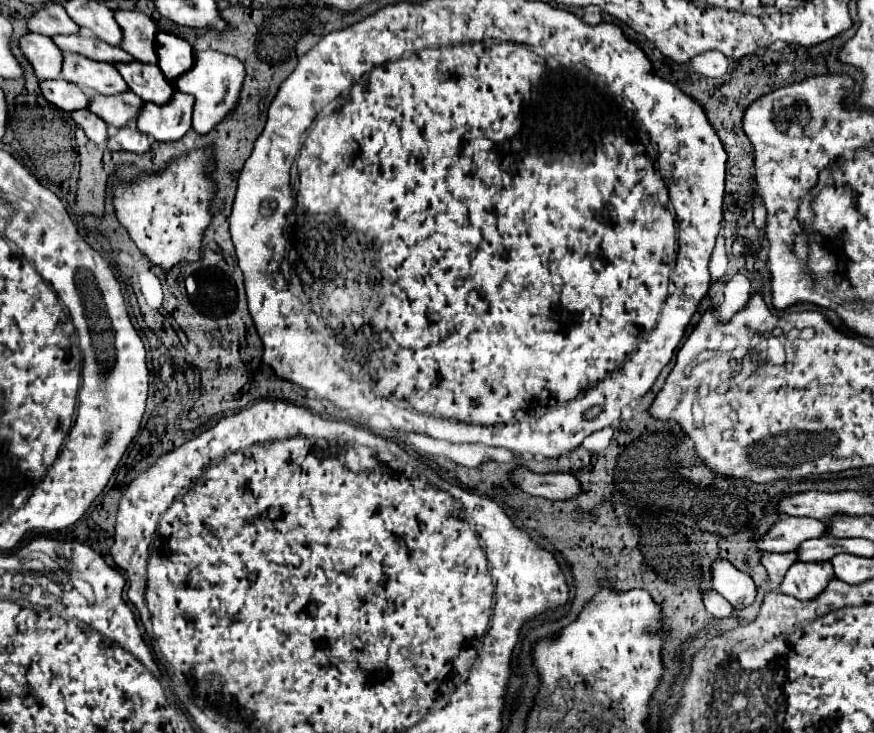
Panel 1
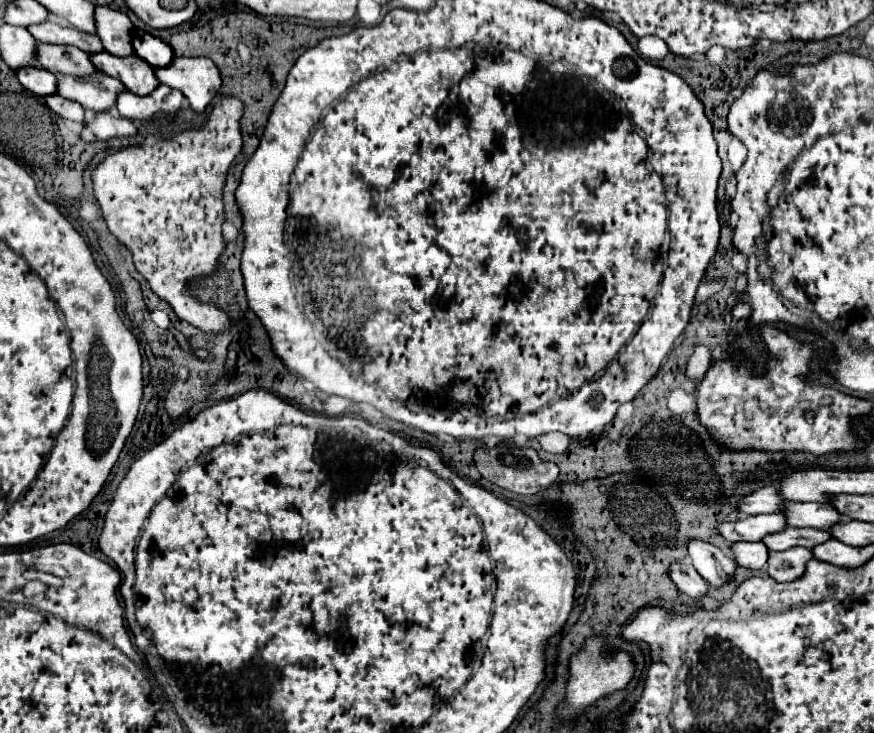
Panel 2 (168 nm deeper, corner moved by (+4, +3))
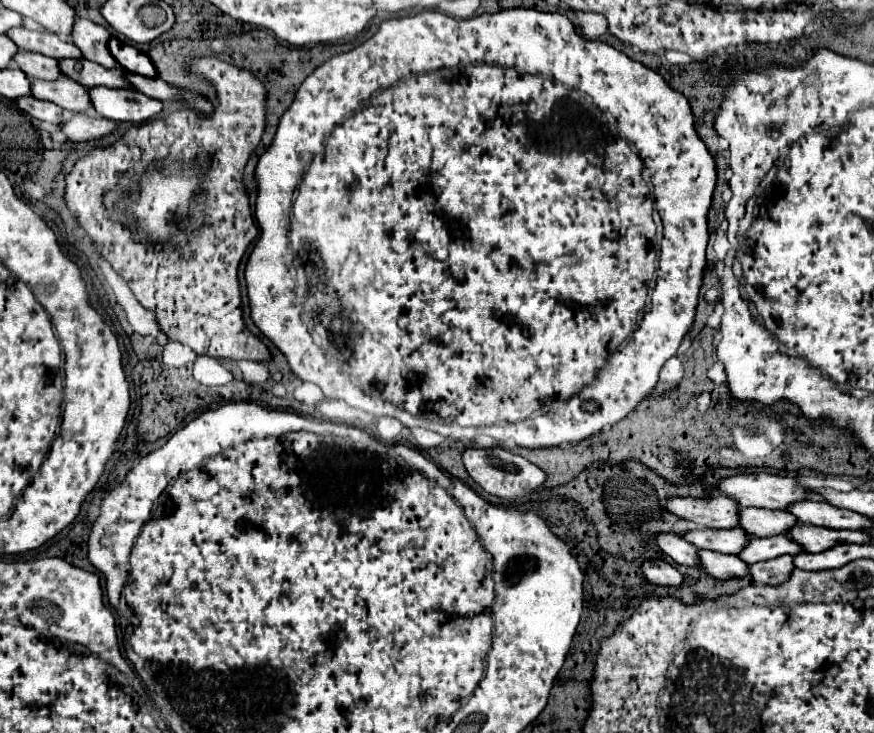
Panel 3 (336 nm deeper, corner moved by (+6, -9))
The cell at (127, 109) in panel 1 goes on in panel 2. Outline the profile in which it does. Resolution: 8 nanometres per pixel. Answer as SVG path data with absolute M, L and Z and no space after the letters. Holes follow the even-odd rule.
M97 73L97 75L89 75L89 77L61 75L59 89L57 89L57 93L61 97L77 101L83 107L93 109L95 113L105 113L111 107L115 107L117 93L123 93L123 91L127 91L125 85L121 85L121 81L117 81L105 73Z

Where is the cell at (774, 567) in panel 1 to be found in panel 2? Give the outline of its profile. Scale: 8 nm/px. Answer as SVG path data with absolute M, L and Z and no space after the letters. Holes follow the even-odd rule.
M733 543L735 561L747 569L763 569L769 559L769 549L763 543Z

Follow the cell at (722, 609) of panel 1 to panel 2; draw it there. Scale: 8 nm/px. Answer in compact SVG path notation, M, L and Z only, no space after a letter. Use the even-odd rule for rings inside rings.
M689 561L673 563L669 573L671 573L671 579L675 581L675 585L679 587L681 593L685 593L693 599L701 599L707 595L709 585L699 577L699 573L695 571L695 567Z

